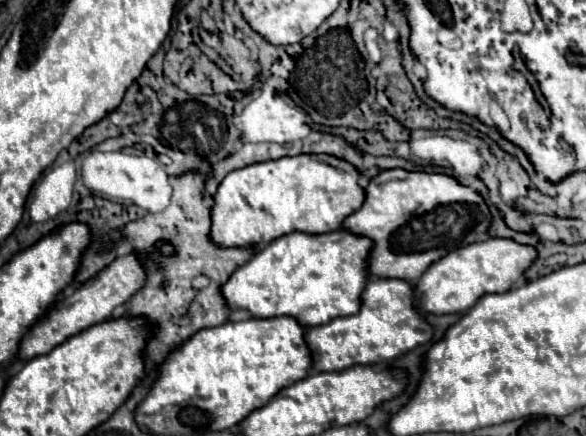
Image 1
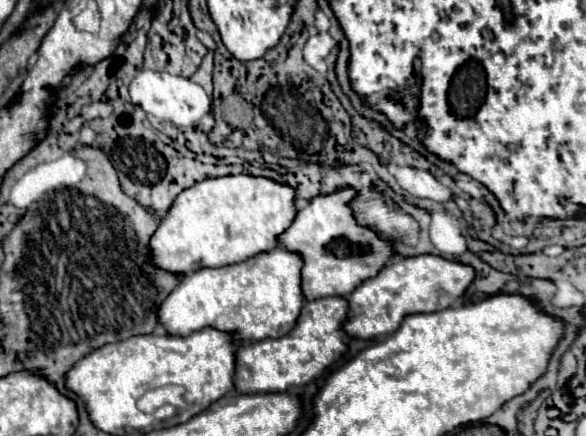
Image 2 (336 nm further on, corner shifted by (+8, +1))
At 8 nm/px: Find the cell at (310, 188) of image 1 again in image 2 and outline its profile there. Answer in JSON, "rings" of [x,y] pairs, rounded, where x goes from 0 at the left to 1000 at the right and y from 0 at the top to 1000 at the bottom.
{"rings":[[[422,399],[408,404],[381,404],[381,408],[353,408],[295,459],[288,486],[268,518],[268,532],[254,546],[254,601],[268,606],[268,615],[295,628],[329,628],[343,615],[374,615],[387,606],[418,601],[435,583],[459,578],[473,564],[473,541],[486,532],[503,500],[503,440],[486,422],[473,422],[459,408],[432,408]]]}

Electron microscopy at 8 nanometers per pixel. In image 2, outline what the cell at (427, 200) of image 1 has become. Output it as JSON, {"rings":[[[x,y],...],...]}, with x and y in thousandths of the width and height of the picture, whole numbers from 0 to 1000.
{"rings":[[[599,431],[578,436],[572,445],[541,450],[527,468],[520,468],[500,514],[473,541],[476,560],[514,587],[514,661],[520,688],[555,683],[555,679],[592,679],[599,674],[619,642],[637,638],[664,592],[671,592],[667,550],[650,550],[637,528],[613,518],[596,463],[606,440]]]}

